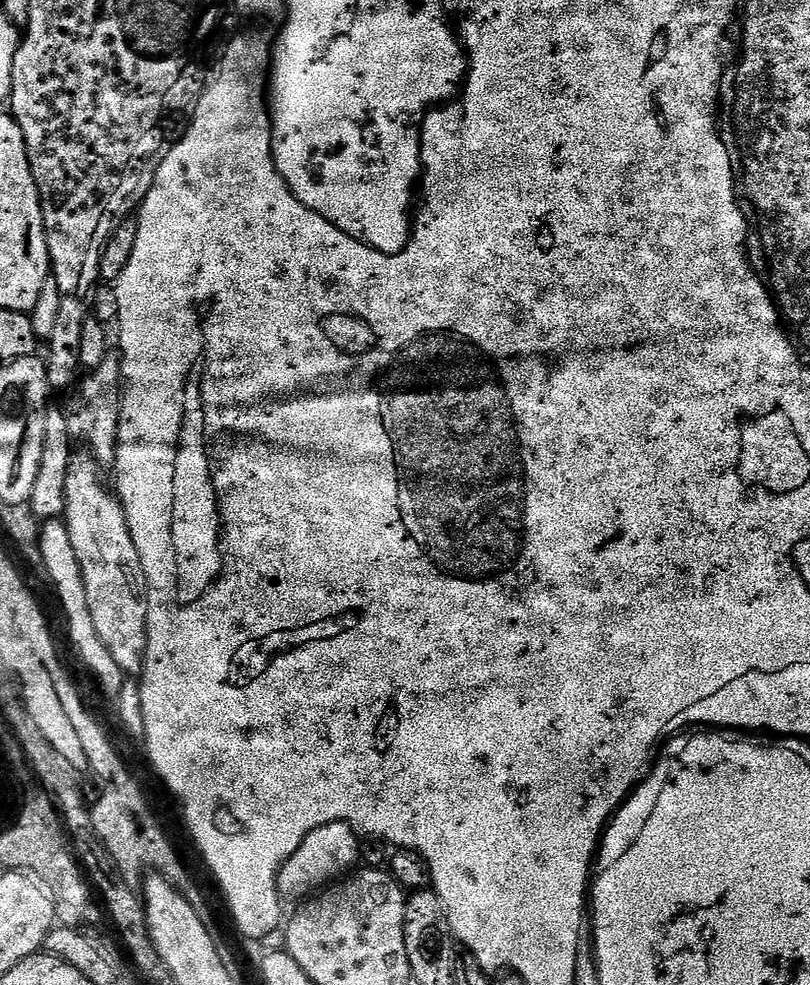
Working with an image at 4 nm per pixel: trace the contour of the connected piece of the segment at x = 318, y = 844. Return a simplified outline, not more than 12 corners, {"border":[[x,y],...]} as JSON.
{"border":[[320,826],[280,872],[281,897],[300,902],[357,867],[361,837]]}

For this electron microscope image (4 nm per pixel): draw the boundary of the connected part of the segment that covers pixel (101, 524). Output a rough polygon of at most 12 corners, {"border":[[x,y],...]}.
{"border":[[91,455],[66,478],[66,523],[98,638],[144,671],[150,576]]}

